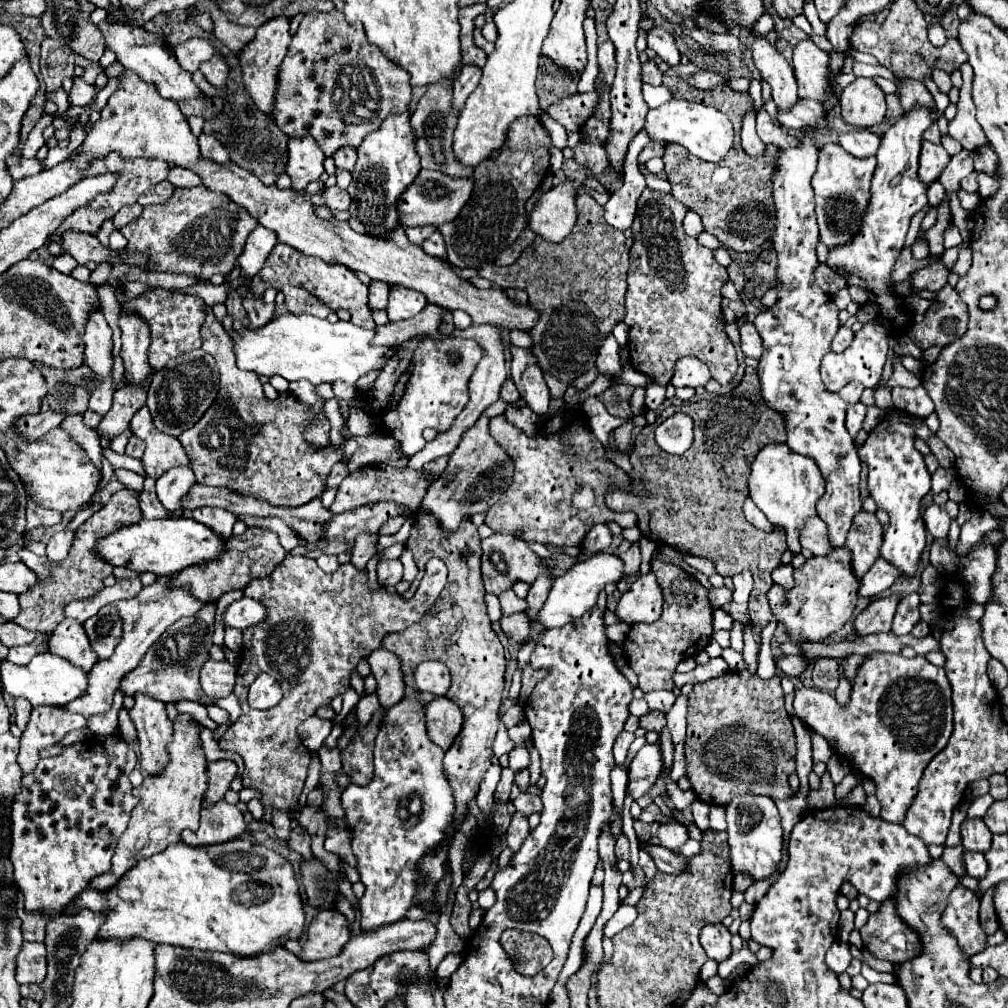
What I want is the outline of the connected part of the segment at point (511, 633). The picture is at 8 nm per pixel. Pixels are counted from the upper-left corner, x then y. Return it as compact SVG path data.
M515 613L509 617L501 617L501 629L507 637L515 639L517 643L523 643L531 631L531 621L525 613Z

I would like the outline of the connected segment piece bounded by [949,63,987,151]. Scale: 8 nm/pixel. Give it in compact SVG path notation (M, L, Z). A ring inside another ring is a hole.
M963 63L959 67L961 75L963 75L963 85L961 85L961 95L957 101L957 115L955 119L949 123L949 135L953 139L957 139L965 149L975 151L981 145L987 143L985 133L981 129L981 125L975 119L975 103L971 97L971 89L973 89L973 69L969 63Z

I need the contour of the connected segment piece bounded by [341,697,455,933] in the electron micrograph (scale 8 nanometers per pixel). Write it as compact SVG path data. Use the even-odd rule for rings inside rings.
M403 697L397 705L385 709L375 737L375 777L367 785L349 785L341 795L345 819L353 833L351 849L357 859L361 883L365 885L365 895L359 899L361 929L365 933L405 919L407 911L417 905L417 895L427 881L427 873L419 869L421 859L433 855L447 841L447 831L455 819L455 799L443 771L445 751L429 741L423 707L423 701Z

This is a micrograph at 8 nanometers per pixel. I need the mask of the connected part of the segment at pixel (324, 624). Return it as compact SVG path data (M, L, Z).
M285 557L269 577L253 579L245 587L245 597L265 603L269 615L263 625L243 631L237 681L243 685L251 685L253 681L249 675L241 675L241 671L271 673L283 685L283 699L277 707L255 711L247 705L243 689L243 693L237 695L243 713L219 739L219 747L237 751L243 757L243 787L253 787L261 793L265 809L261 823L271 823L273 811L293 813L299 803L311 753L303 745L297 727L311 717L317 707L329 705L337 693L349 687L351 671L361 657L371 655L371 651L381 645L383 635L405 631L425 617L443 591L447 576L447 567L439 557L429 559L419 589L409 601L403 601L397 593L371 593L367 573L359 573L351 563L327 575L317 567L315 559Z

